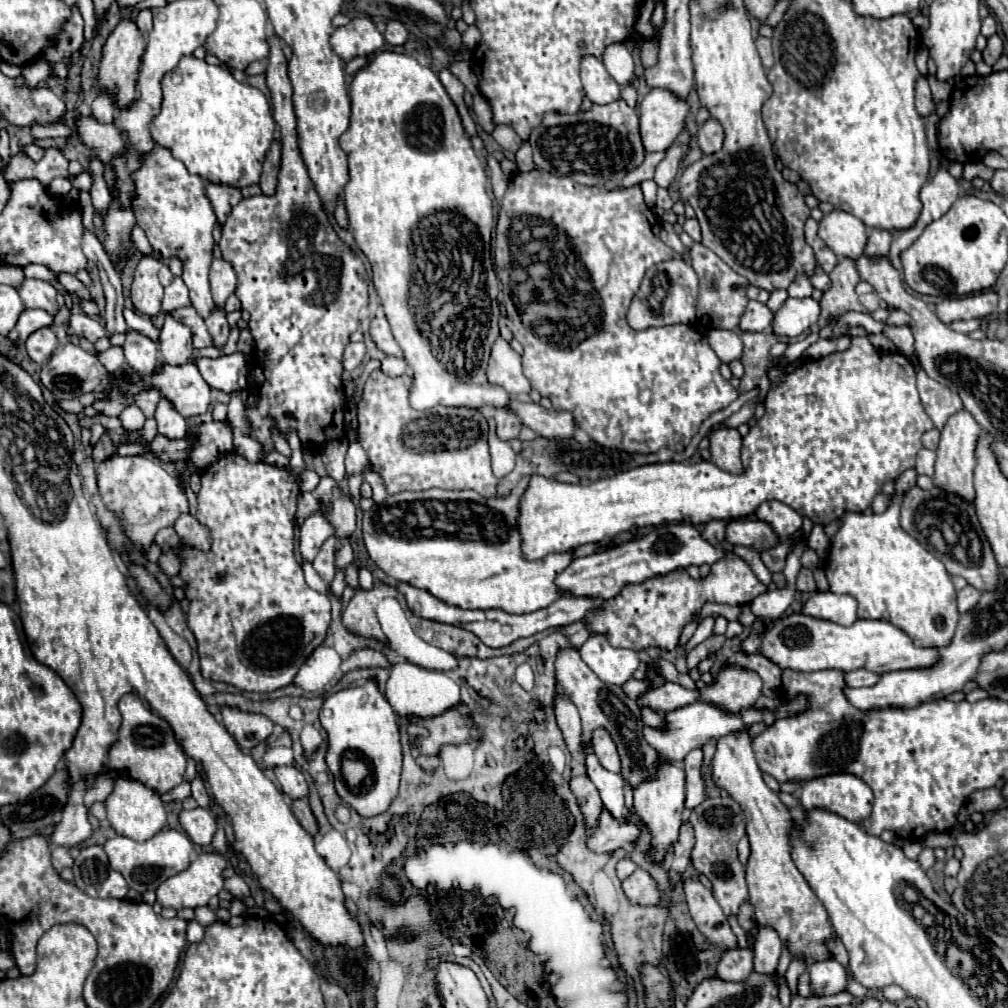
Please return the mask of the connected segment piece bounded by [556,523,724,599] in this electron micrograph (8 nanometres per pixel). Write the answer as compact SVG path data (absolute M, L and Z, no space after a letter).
M684 523L658 525L650 529L644 537L630 539L620 545L610 545L606 551L574 559L558 575L556 585L564 589L566 595L590 595L590 597L612 599L618 593L622 593L622 589L628 585L640 585L652 577L666 575L674 569L680 569L680 567L686 569L690 565L702 565L702 563L712 565L722 557L722 553L724 551L706 543L692 525L684 525Z

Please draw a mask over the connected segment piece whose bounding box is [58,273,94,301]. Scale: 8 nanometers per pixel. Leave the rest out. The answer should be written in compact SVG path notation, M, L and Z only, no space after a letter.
M62 273L58 279L60 279L60 283L62 283L70 293L74 293L76 297L80 297L80 299L84 299L84 301L94 301L92 295L88 293L88 287L86 287L80 279L76 279L74 275L66 275L66 273Z

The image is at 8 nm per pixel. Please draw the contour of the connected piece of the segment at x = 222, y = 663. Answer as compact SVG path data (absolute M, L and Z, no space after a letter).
M236 453L232 457L220 457L220 461L212 463L208 469L202 471L202 489L198 493L198 515L196 515L196 519L202 521L206 527L210 527L212 549L208 553L202 553L202 551L196 551L196 549L182 549L184 563L182 563L180 577L188 583L188 587L186 587L186 597L190 599L188 627L198 641L200 669L202 669L204 679L224 681L224 683L230 683L230 685L242 689L242 691L270 693L274 689L280 689L280 687L286 687L288 683L292 683L292 679L296 677L296 673L304 665L304 661L310 657L310 653L318 645L322 645L322 641L328 633L328 625L330 625L330 599L328 599L328 595L318 593L318 591L314 591L306 585L304 575L302 575L302 567L294 557L294 513L296 513L298 495L300 495L300 485L298 485L298 479L296 479L294 473L290 473L286 469L280 469L276 465L264 463L264 461L250 463Z

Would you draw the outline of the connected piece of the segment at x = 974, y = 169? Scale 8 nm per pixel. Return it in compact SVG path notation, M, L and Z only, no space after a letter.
M968 163L968 165L964 165L962 179L972 181L974 177L980 177L980 179L984 179L984 181L990 181L992 173L994 173L994 171L992 171L992 169L988 169L984 163Z

